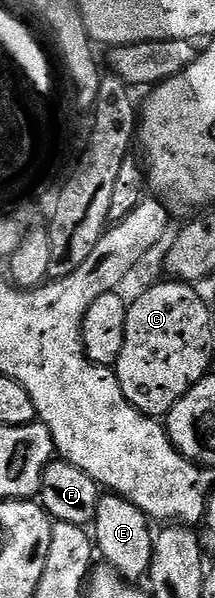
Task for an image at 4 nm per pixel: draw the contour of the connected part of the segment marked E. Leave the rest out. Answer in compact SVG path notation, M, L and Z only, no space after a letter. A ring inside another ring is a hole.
M102 494L98 497L96 518L92 525L92 536L96 541L97 551L107 565L128 581L138 582L150 571L150 563L153 560L153 548L155 533L150 532L152 521L150 517L140 510L128 498L113 494Z

